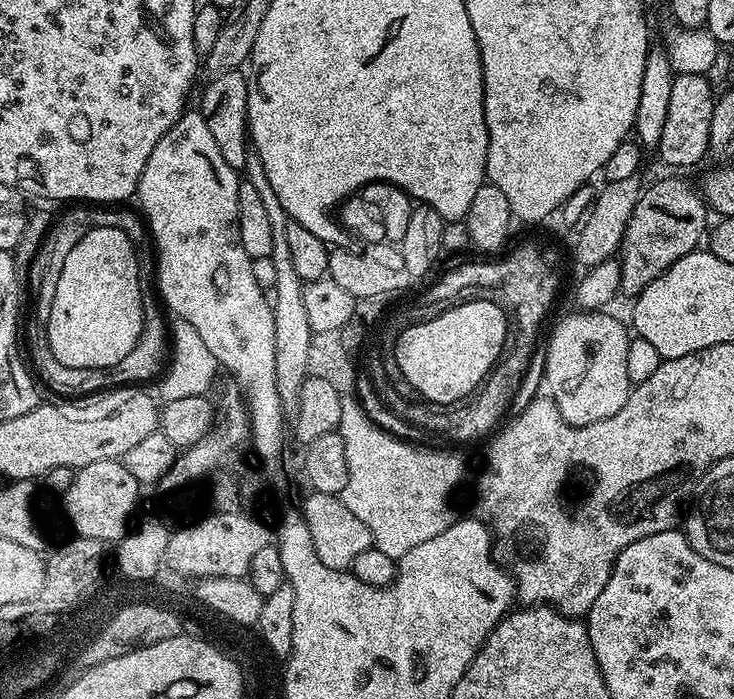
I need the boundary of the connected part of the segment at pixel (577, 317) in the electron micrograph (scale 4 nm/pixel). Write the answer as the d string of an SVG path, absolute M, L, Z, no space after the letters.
M608 310L573 311L557 322L548 340L544 380L562 418L566 418L570 426L590 426L602 422L602 418L614 418L614 414L626 406L626 398L630 398L634 387L626 364L630 332L626 324L624 329L623 322Z

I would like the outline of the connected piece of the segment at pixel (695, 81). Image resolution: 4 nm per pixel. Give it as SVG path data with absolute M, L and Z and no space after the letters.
M681 72L675 77L670 93L670 106L662 130L658 155L672 168L692 168L703 156L709 155L710 118L716 105L707 75Z

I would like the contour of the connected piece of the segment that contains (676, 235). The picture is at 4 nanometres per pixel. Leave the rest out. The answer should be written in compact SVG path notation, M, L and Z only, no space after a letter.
M660 180L657 184L649 183L626 226L623 245L618 253L620 292L639 294L646 286L650 286L650 282L654 282L654 278L674 266L678 258L697 251L710 224L708 216L710 212L703 195L697 189L695 192L686 181Z

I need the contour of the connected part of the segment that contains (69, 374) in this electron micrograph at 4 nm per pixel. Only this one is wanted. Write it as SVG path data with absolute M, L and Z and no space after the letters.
M44 280L44 284L40 284L40 308L32 308L36 312L36 324L32 324L32 344L26 348L28 356L36 352L36 361L31 363L31 367L34 368L40 364L40 369L35 372L35 375L39 376L41 372L44 372L43 376L48 376L48 380L52 380L52 385L47 388L49 393L58 394L60 396L57 397L60 398L87 398L105 391L105 389L111 390L117 386L143 385L140 376L144 376L148 382L152 382L161 375L166 364L166 353L170 348L170 328L166 320L164 324L166 312L158 303L156 284L148 287L148 296L140 296L142 306L148 304L148 328L142 326L142 334L138 338L134 350L130 350L130 354L126 354L126 358L122 358L122 362L118 362L112 368L105 369L62 366L62 362L58 362L58 358L54 358L48 341L48 328L40 328L40 320L44 320L44 312L50 312L50 306L54 306L55 289L56 284L52 280Z

